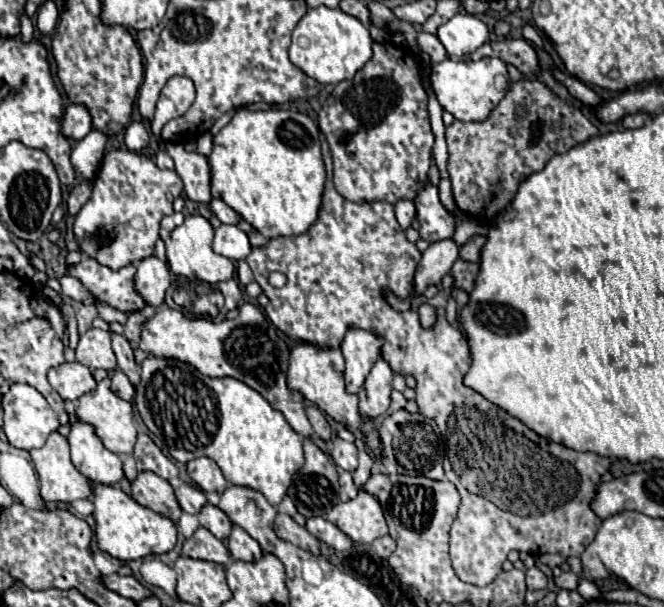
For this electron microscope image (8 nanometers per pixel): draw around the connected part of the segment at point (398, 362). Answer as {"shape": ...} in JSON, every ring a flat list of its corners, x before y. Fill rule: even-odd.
{"shape":[[328,167,328,179,322,193,322,207,318,219,306,233,292,237,274,237,264,247,252,247,246,263,254,273,254,281,262,287,264,295,270,299,264,307,266,317,284,331,292,341,310,341,320,347,338,347,350,327,370,329,370,333,384,339,382,357,398,375,412,375,418,381,416,402,420,413,436,421,440,429,446,429,446,457,452,465,452,471,446,471,446,477,456,485,462,495,462,505,458,517,450,529,450,557,456,575,464,583,472,583,484,587,494,581,500,573,506,555,512,549,540,555,540,553,558,553,562,557,580,555,586,545,594,539,594,521,596,531,602,525,600,517,594,517,590,509,590,501,594,497,594,487,598,485,600,465,610,463,604,457,594,453,578,453,566,449,564,445,556,445,534,431,530,431,524,423,510,417,500,407,486,401,482,395,472,391,462,383,464,373,470,367,470,351,464,335,454,329,446,317,444,307,448,297,442,293,436,299,416,297,408,311,396,311,390,307,386,297,380,297,380,291,388,289,398,299,406,299,410,295,414,269,420,261,420,251,414,243,410,243,394,217,392,203,374,201,374,203,352,203,344,199,332,185,332,175],[272,271,280,271,288,277,288,283,282,289,276,289,268,283,268,275],[422,303,430,303,438,311,438,321,434,327,426,329,420,325,418,307]]}

